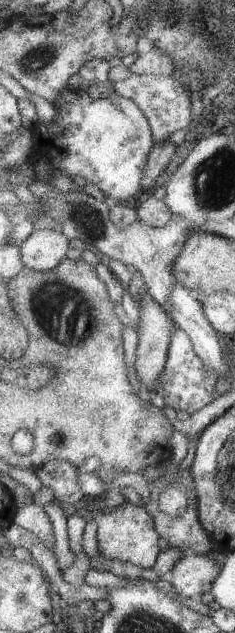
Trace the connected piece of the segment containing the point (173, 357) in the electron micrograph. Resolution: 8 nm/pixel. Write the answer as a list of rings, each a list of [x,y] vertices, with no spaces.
[[[174,322],[174,334],[169,346],[168,360],[163,373],[154,382],[154,392],[158,393],[164,403],[175,411],[192,415],[217,398],[215,397],[217,379],[216,375],[211,375],[210,371],[206,370],[206,364],[194,350],[194,344],[187,332],[178,326],[178,322]]]

